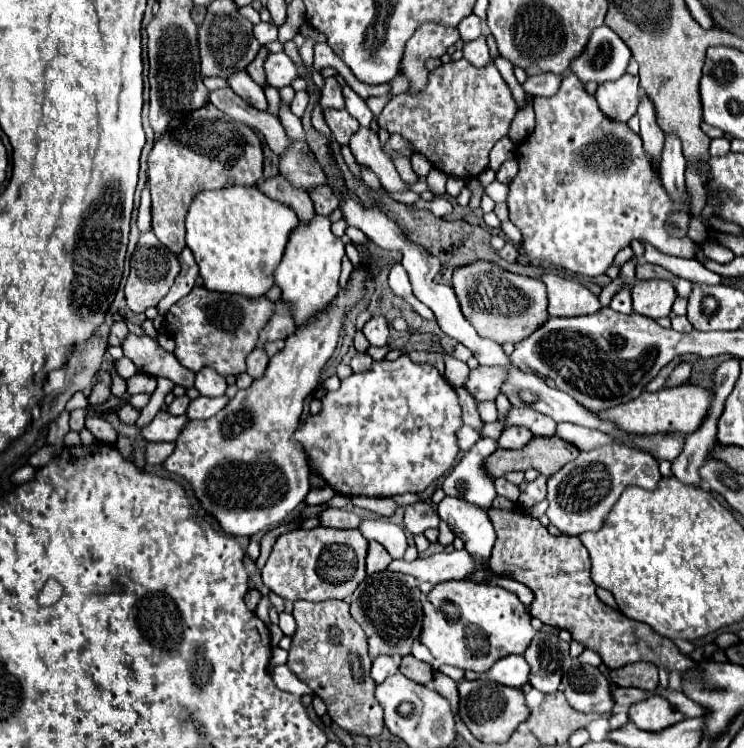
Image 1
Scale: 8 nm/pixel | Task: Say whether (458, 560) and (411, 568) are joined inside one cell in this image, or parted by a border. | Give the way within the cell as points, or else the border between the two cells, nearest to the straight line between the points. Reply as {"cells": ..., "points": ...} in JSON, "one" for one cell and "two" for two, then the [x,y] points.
{"cells":"one","points":[[434,566]]}

